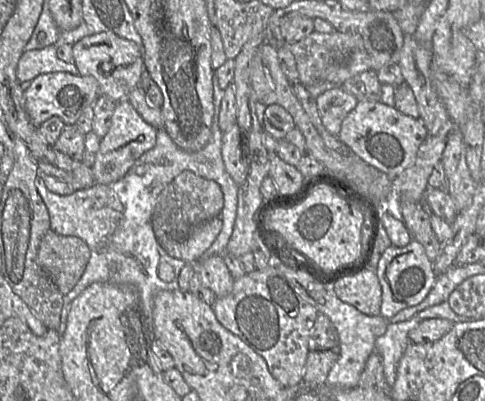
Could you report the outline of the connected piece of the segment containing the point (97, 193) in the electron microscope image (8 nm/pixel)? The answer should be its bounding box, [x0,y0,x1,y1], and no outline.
[37,76,239,338]

